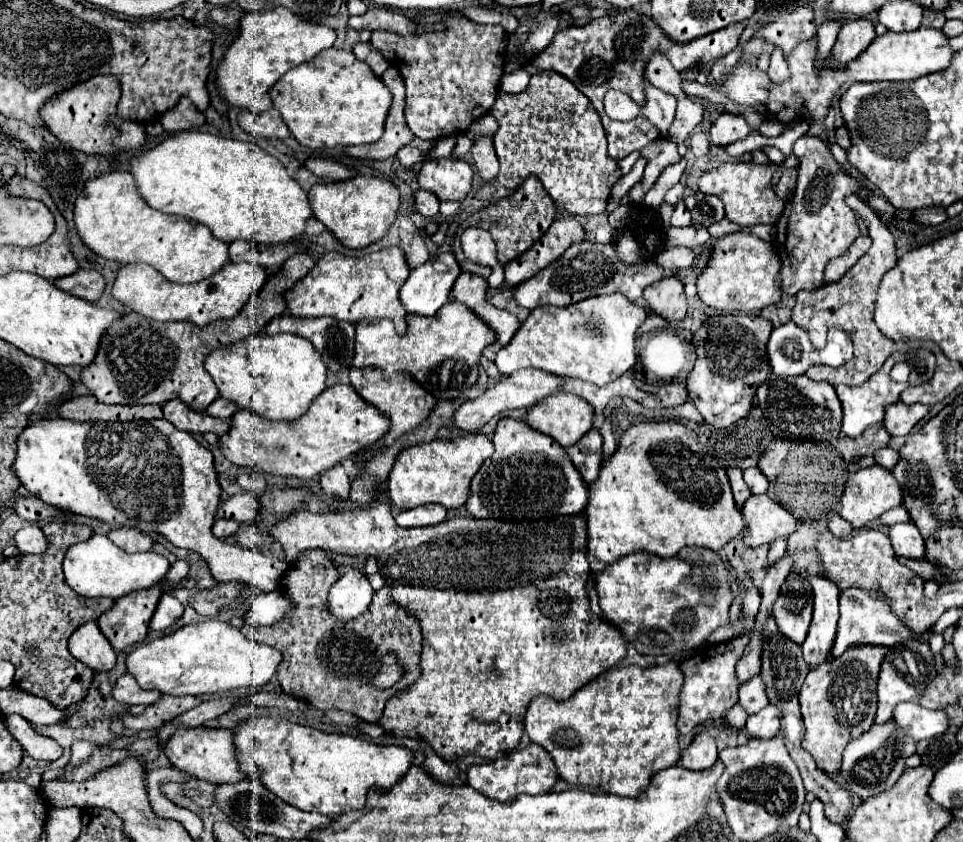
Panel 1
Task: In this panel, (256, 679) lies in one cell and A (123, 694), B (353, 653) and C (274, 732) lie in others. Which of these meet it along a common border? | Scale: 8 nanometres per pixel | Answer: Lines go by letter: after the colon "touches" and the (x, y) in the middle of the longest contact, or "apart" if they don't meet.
A: touches (139, 684)
B: touches (267, 645)
C: apart

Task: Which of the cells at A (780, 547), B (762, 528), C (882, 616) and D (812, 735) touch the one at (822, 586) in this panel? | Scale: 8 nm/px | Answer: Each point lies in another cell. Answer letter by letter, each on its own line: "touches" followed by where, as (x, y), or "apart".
A: apart
B: apart
C: touches (837, 622)
D: touches (818, 663)

